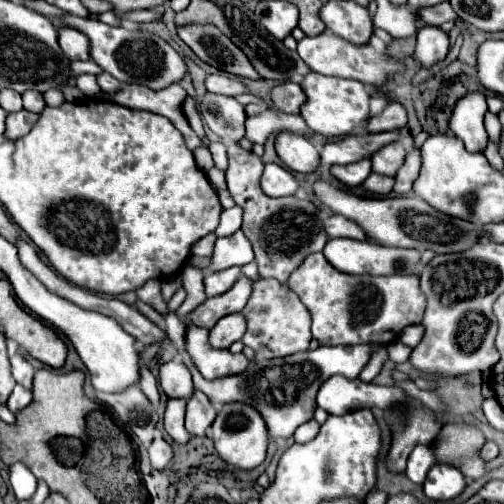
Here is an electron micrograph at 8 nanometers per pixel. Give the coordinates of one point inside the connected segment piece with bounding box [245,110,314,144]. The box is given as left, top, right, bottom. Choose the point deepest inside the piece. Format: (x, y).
(258, 128)

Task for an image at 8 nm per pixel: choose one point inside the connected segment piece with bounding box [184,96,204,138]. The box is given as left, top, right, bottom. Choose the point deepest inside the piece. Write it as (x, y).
(192, 114)

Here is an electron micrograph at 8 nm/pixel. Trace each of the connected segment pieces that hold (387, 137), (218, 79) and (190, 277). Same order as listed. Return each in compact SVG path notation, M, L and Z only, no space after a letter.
M378 132L378 134L358 134L346 136L336 142L326 142L320 152L320 162L334 166L334 164L352 164L362 158L372 156L382 146L396 140L394 132Z
M210 74L206 78L206 88L208 88L208 92L224 94L224 96L238 96L238 94L248 92L248 88L240 80L230 78L226 74Z
M185 266L182 269L183 287L186 291L186 300L178 310L178 316L184 320L190 312L194 312L202 302L206 302L206 292L204 292L204 274L202 270Z

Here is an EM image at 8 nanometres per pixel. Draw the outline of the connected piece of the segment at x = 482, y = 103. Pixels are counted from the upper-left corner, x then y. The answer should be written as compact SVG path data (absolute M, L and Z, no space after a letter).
M483 92L462 96L452 110L450 130L464 142L466 150L470 152L482 152L488 144L488 134L484 128L486 110L488 106Z

